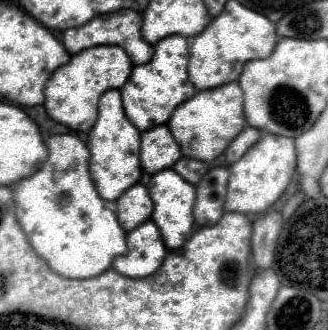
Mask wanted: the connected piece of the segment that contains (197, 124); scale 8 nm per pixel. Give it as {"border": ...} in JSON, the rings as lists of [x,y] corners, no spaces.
{"border":[[[227,83],[215,89],[197,91],[189,101],[181,103],[173,117],[167,121],[167,127],[171,129],[175,141],[181,147],[181,153],[189,159],[199,159],[205,163],[215,161],[241,133],[245,127],[245,115],[243,115],[243,93],[239,83]]]}

